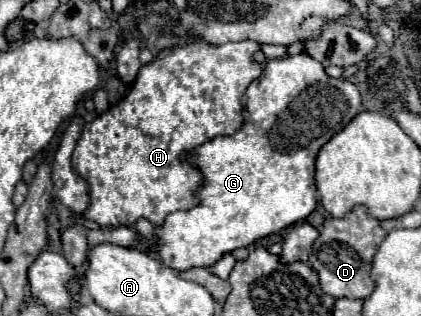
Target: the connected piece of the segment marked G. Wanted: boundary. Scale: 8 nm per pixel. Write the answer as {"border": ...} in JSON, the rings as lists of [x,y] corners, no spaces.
{"border":[[[308,54],[268,60],[262,76],[254,80],[246,90],[244,124],[240,126],[240,130],[230,136],[214,136],[212,140],[188,152],[186,160],[202,174],[202,184],[194,190],[198,204],[190,210],[168,214],[162,226],[154,228],[156,244],[150,250],[160,254],[162,262],[178,272],[196,266],[208,268],[224,254],[236,248],[246,248],[256,240],[280,232],[282,228],[310,216],[316,208],[316,154],[358,114],[360,104],[360,92],[352,82],[326,76],[324,66]]]}

